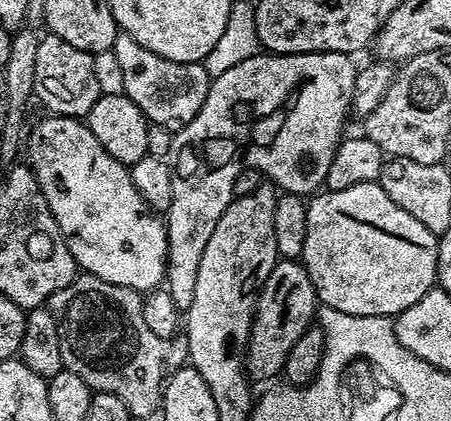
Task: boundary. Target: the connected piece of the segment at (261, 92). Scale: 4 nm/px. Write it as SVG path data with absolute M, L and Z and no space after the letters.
M313 51L307 55L257 53L212 79L200 113L196 113L188 125L176 132L168 156L172 173L172 201L164 212L164 290L180 311L192 305L196 277L200 274L200 257L204 257L208 237L212 237L216 230L216 221L220 221L224 209L228 209L230 200L235 198L234 186L245 163L254 171L263 171L271 179L267 180L287 195L310 197L325 184L328 165L332 165L332 157L344 138L342 126L346 123L346 114L349 116L352 111L356 81L354 61L351 56L335 51Z

